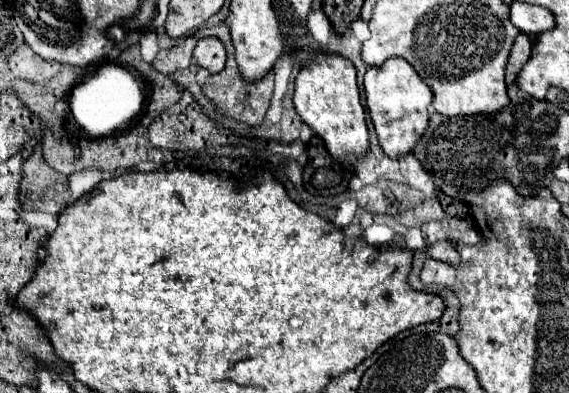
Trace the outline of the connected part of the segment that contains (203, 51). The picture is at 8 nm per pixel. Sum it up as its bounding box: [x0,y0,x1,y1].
[193,37,227,73]

